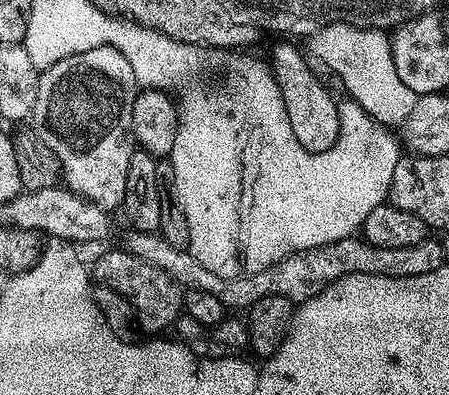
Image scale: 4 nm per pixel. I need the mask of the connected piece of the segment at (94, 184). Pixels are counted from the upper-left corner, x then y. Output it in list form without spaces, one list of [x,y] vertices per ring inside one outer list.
[[[90,46],[84,52],[70,54],[41,71],[38,79],[36,108],[32,115],[34,133],[56,156],[65,189],[101,206],[107,212],[113,211],[113,206],[121,207],[126,200],[128,164],[136,149],[132,133],[132,104],[139,92],[132,64],[128,64],[122,53],[111,46]]]

